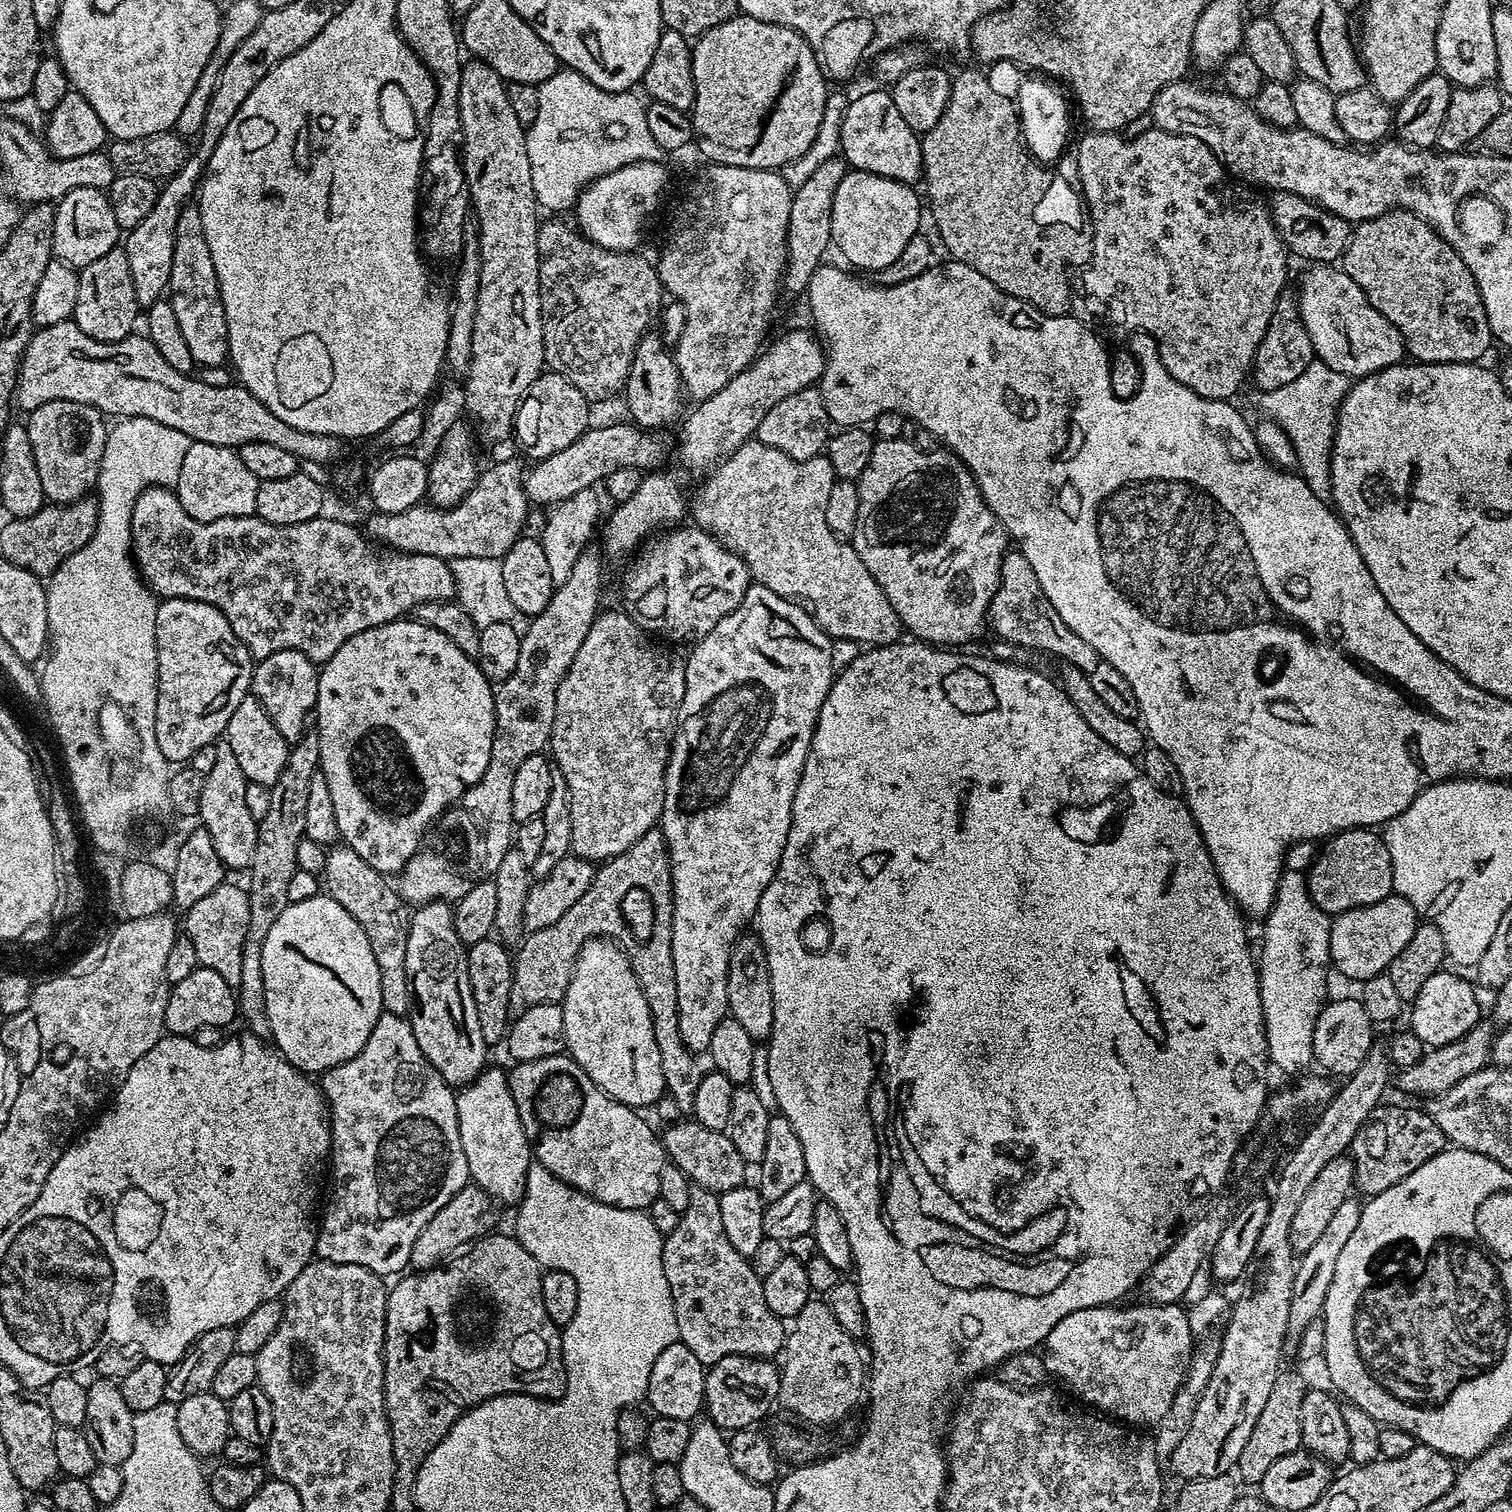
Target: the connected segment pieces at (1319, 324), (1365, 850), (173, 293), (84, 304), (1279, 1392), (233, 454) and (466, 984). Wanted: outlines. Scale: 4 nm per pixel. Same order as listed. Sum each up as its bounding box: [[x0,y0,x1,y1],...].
[[1298,262,1406,378],[1306,828,1394,917],[168,207,228,368],[71,246,142,342],[1235,1370,1310,1486],[174,443,260,522],[406,900,490,1086]]

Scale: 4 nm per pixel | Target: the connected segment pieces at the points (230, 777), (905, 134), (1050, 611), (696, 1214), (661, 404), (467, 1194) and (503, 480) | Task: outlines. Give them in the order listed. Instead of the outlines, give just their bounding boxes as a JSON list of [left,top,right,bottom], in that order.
[[199,738,256,869],[839,91,924,185],[987,550,1101,673],[662,1187,785,1366],[622,339,682,430],[409,1182,498,1269],[366,460,530,561]]

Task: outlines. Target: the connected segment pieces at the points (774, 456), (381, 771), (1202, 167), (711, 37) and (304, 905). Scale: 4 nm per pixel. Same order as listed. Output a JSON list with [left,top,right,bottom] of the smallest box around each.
[[690,438,902,646],[314,618,496,874],[1076,130,1290,401],[690,14,830,170],[262,894,384,1074]]

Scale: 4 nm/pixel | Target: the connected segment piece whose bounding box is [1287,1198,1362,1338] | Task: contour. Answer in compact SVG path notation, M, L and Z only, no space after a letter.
M1355 1198L1344 1200L1342 1206L1338 1206L1338 1210L1334 1210L1334 1215L1331 1216L1330 1223L1326 1225L1326 1231L1318 1237L1318 1242L1314 1242L1314 1246L1310 1246L1310 1250L1306 1250L1299 1257L1290 1298L1287 1333L1289 1337L1303 1336L1304 1331L1310 1326L1310 1322L1321 1319L1326 1294L1330 1290L1330 1282L1334 1282L1334 1269L1338 1266L1338 1254L1342 1254L1342 1249L1345 1248L1350 1234L1354 1234L1354 1229L1358 1226L1361 1207L1361 1201L1358 1202Z

